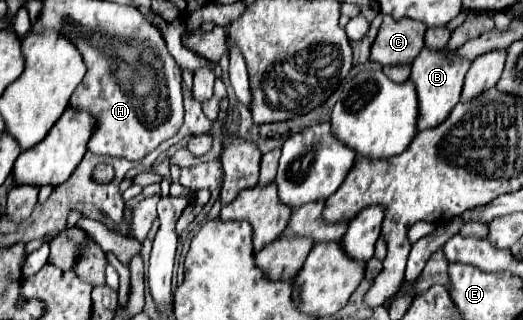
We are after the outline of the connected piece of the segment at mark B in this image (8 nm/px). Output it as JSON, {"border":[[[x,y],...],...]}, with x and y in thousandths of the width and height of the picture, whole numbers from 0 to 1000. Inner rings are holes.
{"border":[[[807,156],[799,169],[799,181],[788,194],[784,244],[795,256],[795,294],[803,294],[803,406],[830,400],[841,381],[849,381],[849,369],[857,369],[864,331],[872,331],[872,319],[880,313],[880,288],[895,213],[899,213],[895,188],[857,181],[849,156],[841,163]]]}

